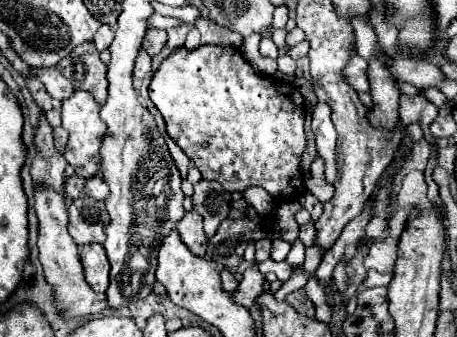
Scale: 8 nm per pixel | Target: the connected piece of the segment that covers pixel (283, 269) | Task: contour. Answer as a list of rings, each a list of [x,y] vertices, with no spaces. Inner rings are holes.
[[[268,259],[268,261],[264,261],[264,267],[272,267],[272,271],[276,273],[276,277],[278,277],[282,283],[286,283],[286,281],[290,279],[290,275],[292,275],[292,267],[290,267],[286,261],[276,263],[276,261]]]

